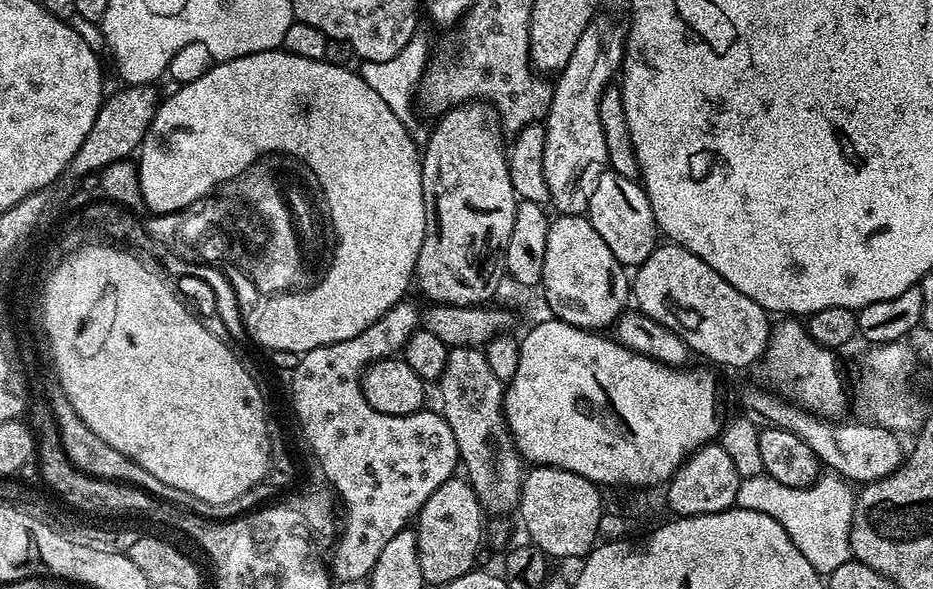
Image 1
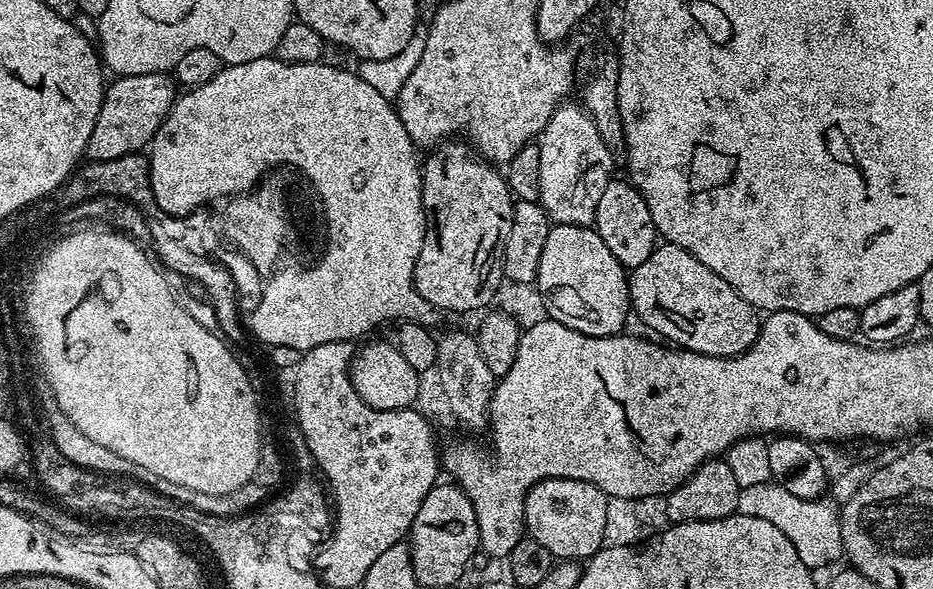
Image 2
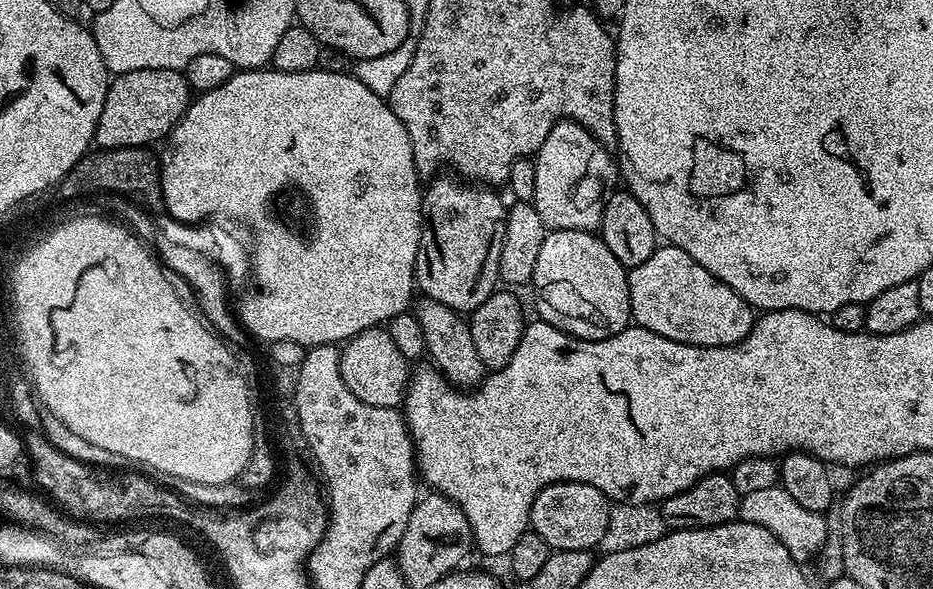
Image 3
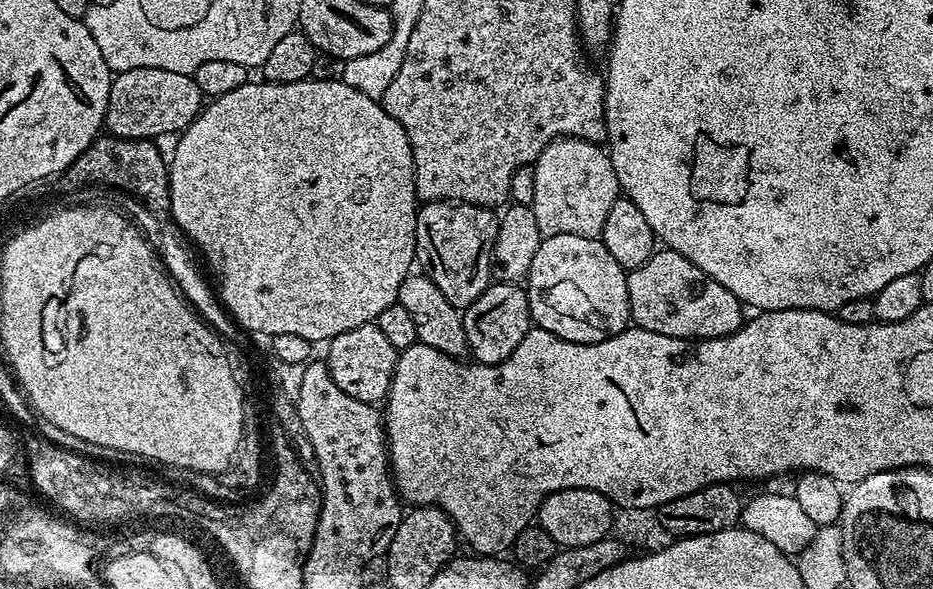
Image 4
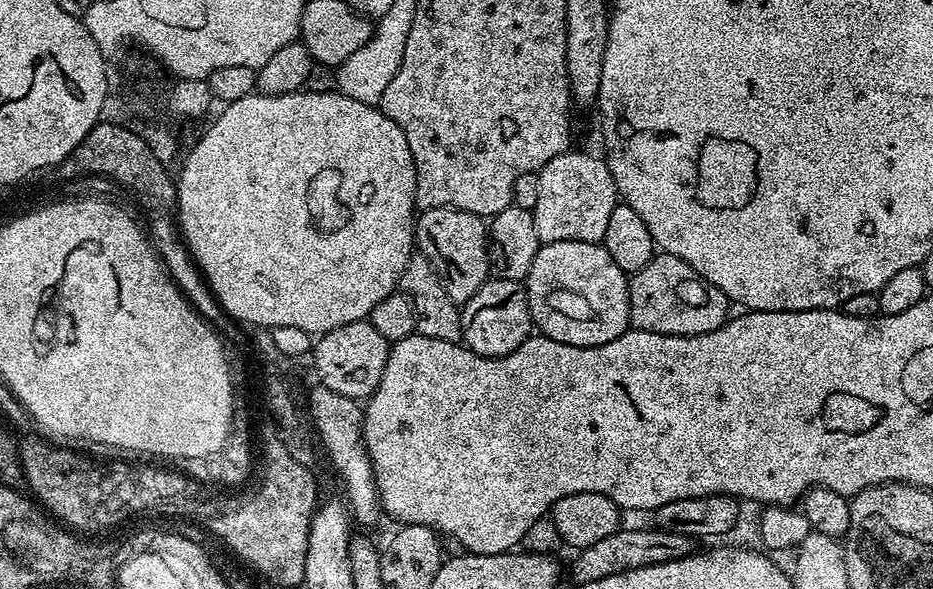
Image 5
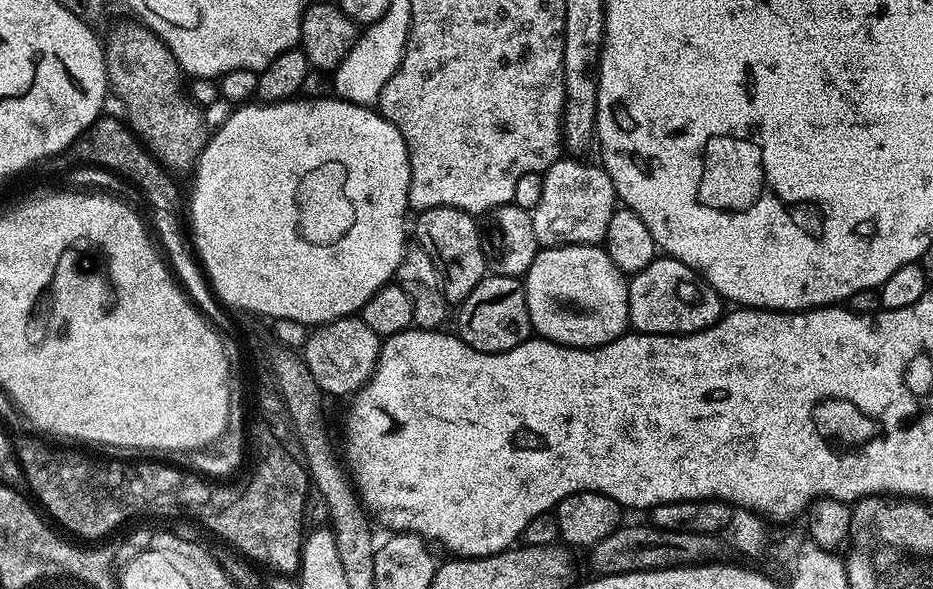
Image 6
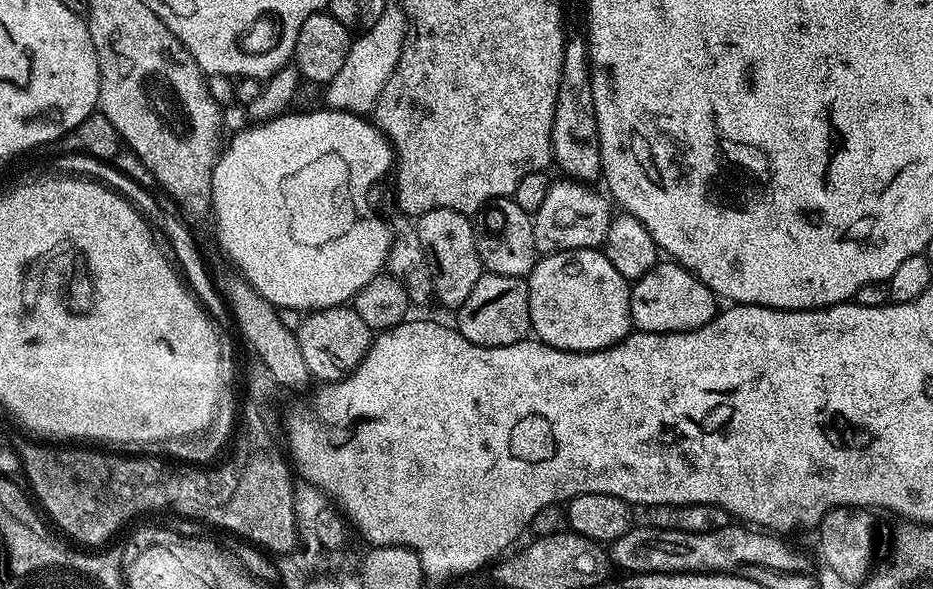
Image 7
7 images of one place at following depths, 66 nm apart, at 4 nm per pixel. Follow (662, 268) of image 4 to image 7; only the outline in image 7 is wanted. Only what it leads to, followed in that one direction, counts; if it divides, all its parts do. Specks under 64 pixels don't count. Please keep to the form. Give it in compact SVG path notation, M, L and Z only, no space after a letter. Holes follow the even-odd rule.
M657 262L641 280L631 285L631 289L632 326L642 332L693 332L706 326L718 311L716 293L675 262Z

